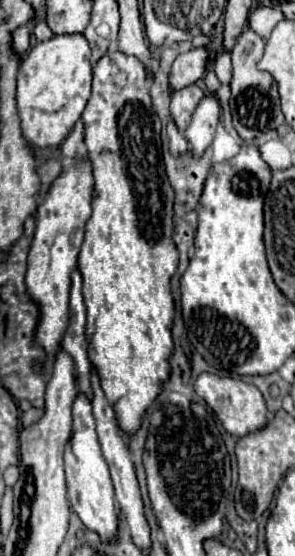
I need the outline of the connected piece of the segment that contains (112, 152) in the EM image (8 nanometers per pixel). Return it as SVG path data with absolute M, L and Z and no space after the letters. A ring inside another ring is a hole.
M108 51L94 65L92 95L82 113L82 121L86 125L86 155L90 155L90 161L94 163L92 217L86 223L86 235L78 255L78 267L84 279L84 305L88 313L88 359L100 377L106 401L114 409L118 429L128 437L142 427L142 415L164 391L164 385L170 379L170 355L174 351L174 299L170 291L172 275L178 269L178 249L172 241L174 191L164 171L160 119L150 107L148 87L146 69L138 59L118 51Z

